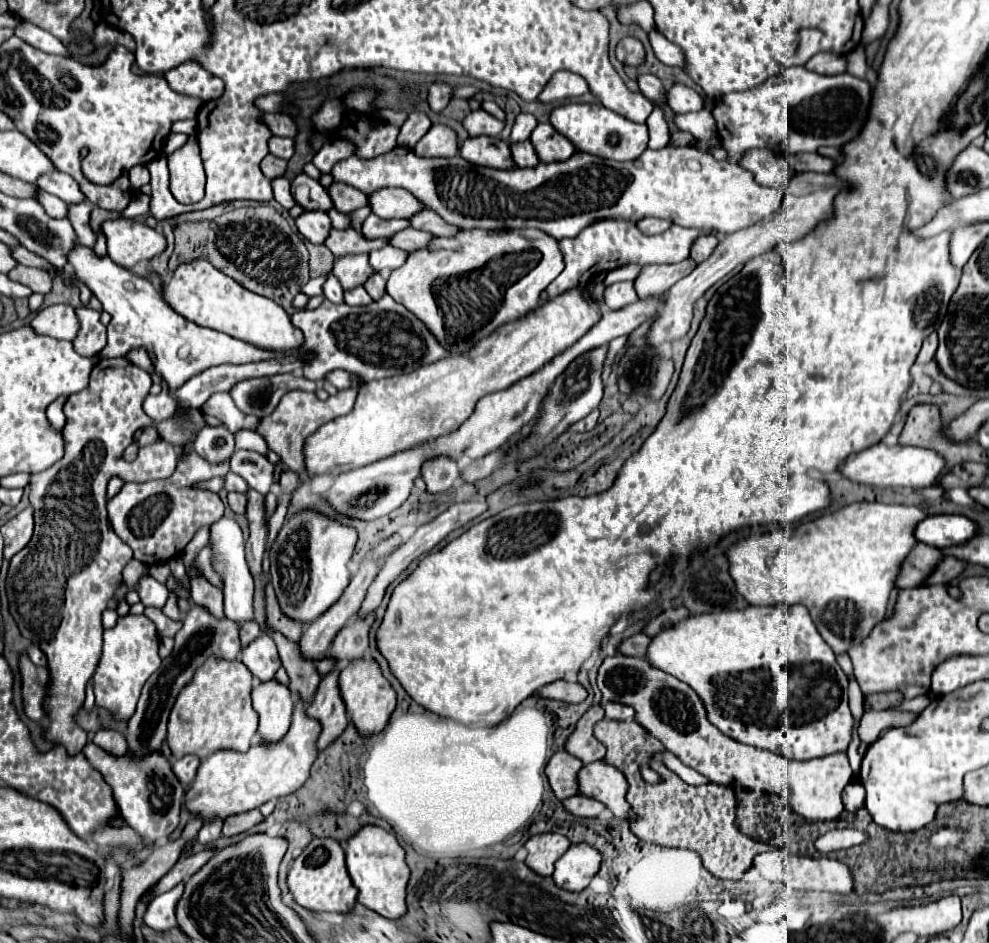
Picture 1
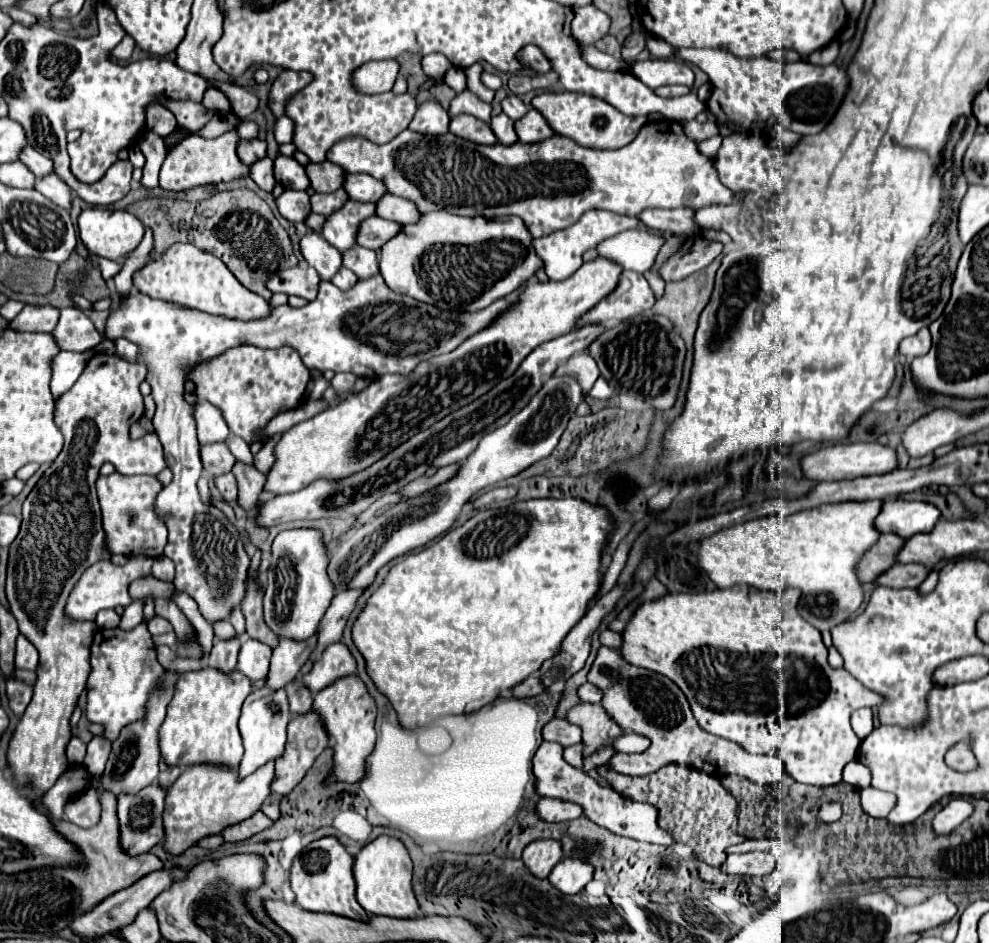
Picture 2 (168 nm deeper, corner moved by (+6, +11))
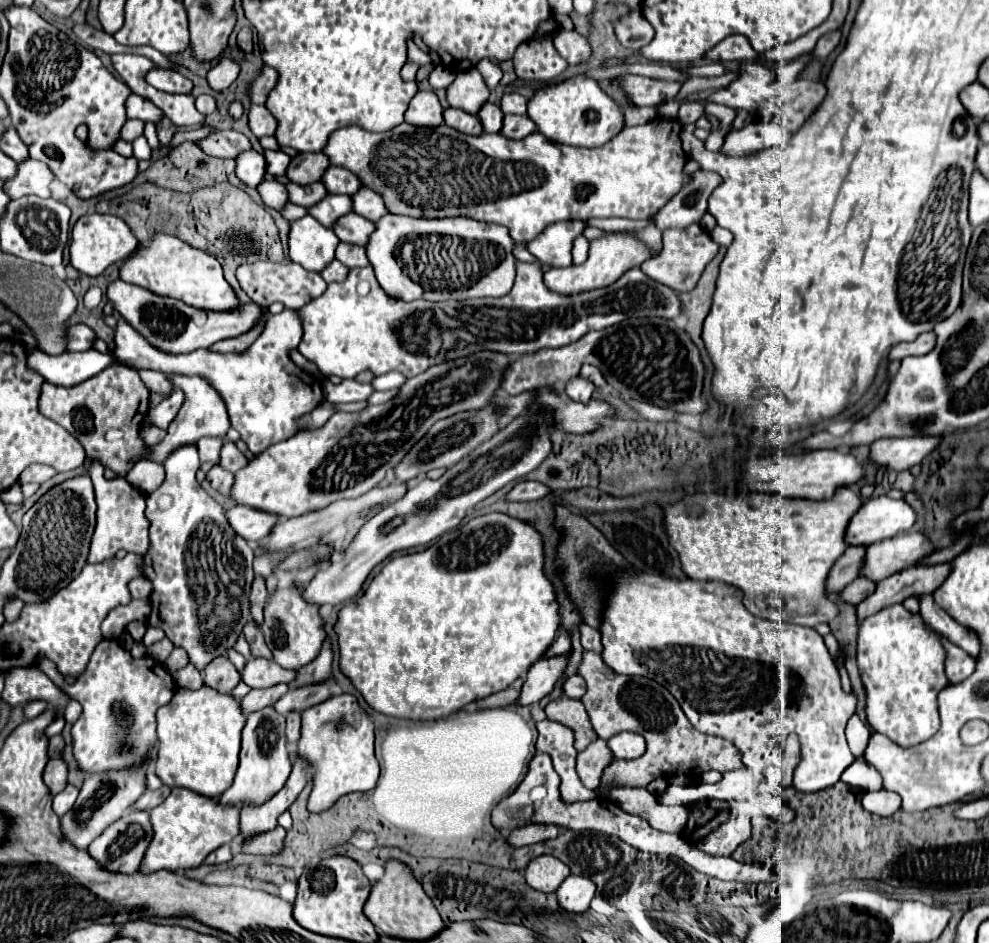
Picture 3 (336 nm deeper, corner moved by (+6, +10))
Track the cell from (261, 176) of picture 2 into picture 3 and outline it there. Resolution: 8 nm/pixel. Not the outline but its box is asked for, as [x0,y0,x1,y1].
[236,149,266,187]

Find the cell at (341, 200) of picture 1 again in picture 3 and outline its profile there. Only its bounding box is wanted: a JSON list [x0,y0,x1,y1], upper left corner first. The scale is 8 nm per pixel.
[288,153,330,185]

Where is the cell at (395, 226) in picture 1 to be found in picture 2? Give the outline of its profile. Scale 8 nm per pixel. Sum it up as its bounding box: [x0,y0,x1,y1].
[322,200,374,252]

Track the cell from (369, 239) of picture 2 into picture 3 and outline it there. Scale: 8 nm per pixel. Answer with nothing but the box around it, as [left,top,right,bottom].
[334,213,376,247]

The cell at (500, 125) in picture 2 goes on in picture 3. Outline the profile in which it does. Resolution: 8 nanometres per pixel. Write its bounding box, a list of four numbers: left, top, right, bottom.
[478,103,504,133]

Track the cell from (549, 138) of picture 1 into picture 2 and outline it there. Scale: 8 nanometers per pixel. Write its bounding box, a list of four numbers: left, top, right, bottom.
[514,108,554,144]

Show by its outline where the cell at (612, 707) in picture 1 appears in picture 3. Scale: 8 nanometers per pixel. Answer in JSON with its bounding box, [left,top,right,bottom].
[564,675,586,699]

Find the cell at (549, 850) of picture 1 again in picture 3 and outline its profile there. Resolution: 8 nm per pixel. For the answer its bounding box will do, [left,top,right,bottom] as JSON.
[526,855,570,893]

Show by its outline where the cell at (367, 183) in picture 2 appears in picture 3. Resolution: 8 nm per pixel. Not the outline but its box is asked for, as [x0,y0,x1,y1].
[322,167,362,195]

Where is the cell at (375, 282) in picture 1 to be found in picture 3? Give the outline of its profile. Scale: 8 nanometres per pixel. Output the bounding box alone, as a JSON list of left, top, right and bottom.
[336,243,370,269]

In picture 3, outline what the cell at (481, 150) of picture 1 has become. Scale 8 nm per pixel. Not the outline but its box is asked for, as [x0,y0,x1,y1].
[444,109,482,135]

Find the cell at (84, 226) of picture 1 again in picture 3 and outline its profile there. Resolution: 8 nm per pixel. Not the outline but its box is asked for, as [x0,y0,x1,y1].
[4,159,54,197]

